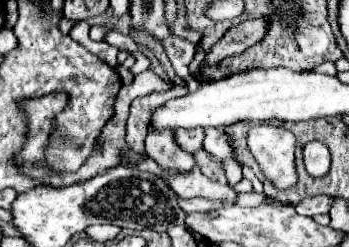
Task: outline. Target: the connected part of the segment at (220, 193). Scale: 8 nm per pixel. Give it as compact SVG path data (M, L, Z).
M197 164L187 177L171 178L161 175L160 178L183 199L205 197L222 202L234 202L234 198L237 197L237 193L228 184L217 185L216 182L205 178Z

